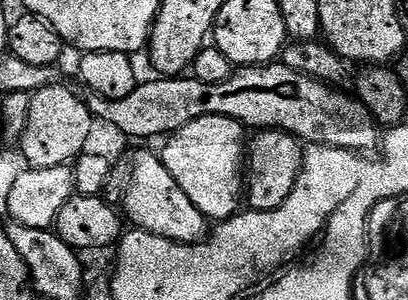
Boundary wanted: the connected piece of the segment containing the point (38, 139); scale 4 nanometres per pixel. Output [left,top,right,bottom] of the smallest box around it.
[20,83,96,168]

